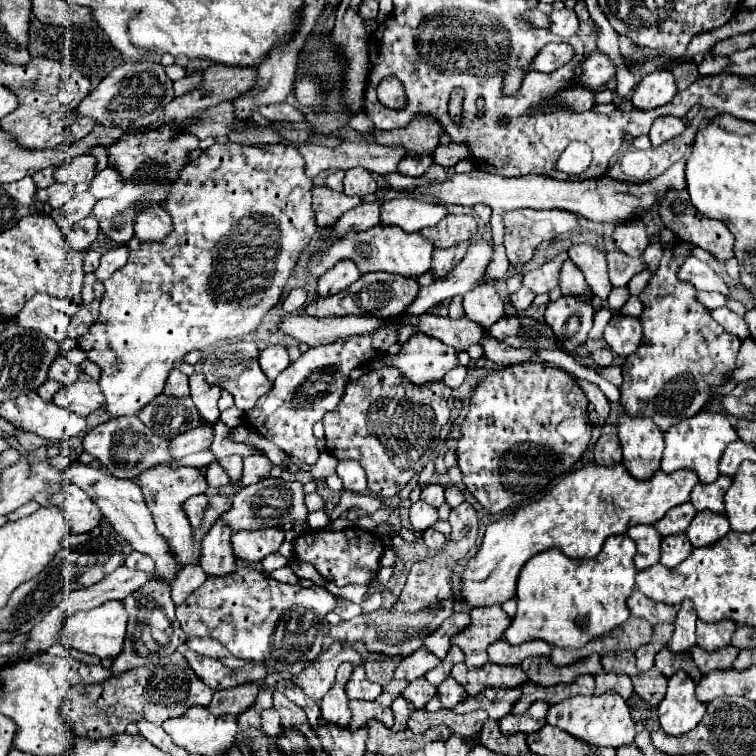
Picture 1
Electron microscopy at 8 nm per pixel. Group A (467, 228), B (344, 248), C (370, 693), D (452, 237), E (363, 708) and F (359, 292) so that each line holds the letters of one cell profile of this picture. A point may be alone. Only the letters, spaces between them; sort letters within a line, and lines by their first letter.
A D
B
C
E
F

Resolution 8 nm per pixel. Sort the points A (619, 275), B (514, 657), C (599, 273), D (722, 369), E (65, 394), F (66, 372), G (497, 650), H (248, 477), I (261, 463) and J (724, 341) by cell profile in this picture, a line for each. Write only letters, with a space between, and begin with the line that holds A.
A
B G
C
D J
E
F
H I

